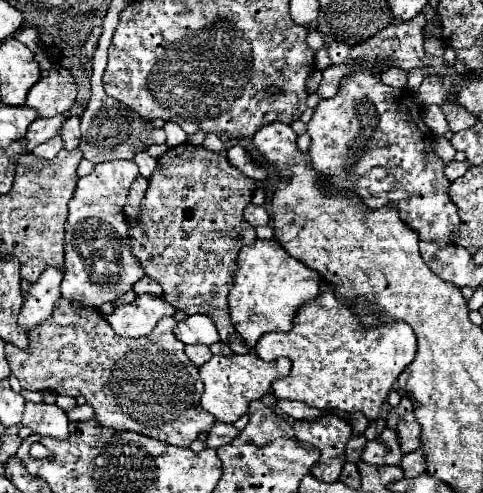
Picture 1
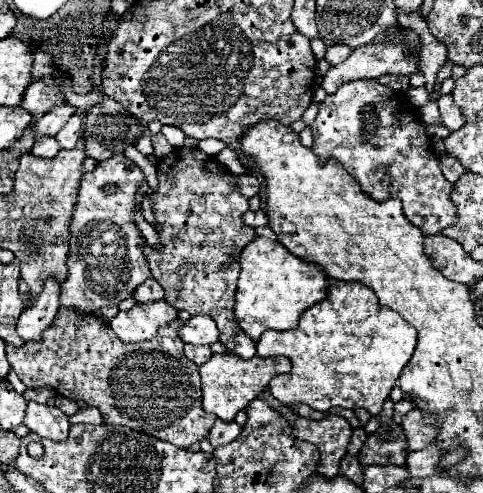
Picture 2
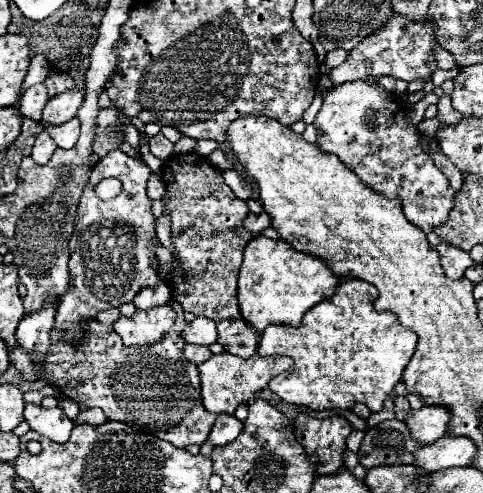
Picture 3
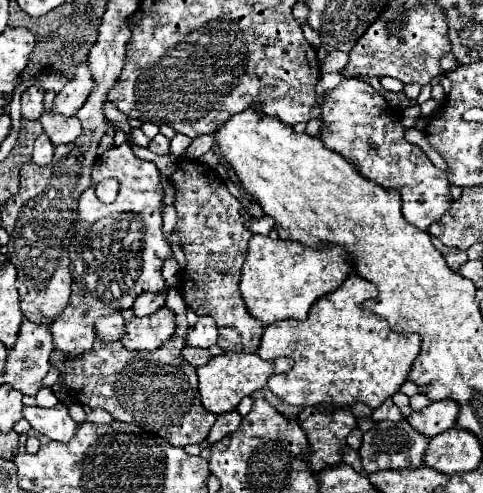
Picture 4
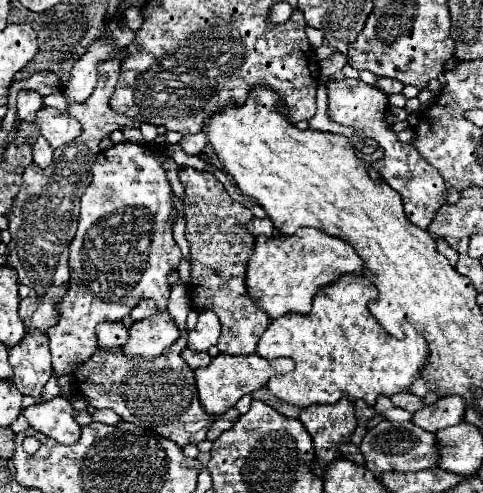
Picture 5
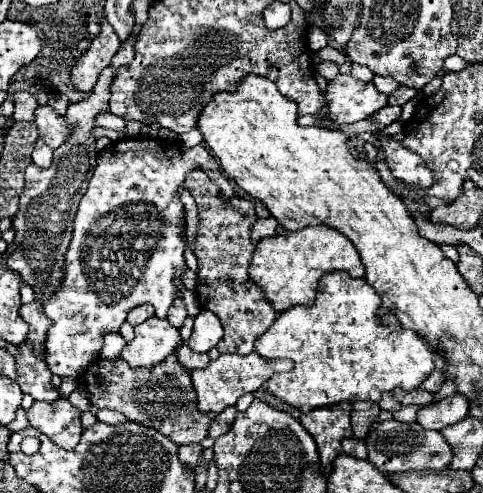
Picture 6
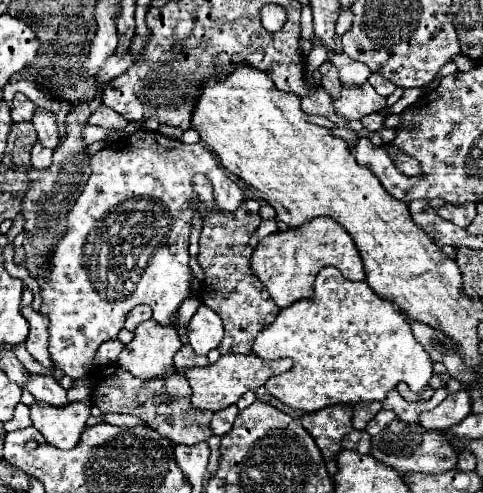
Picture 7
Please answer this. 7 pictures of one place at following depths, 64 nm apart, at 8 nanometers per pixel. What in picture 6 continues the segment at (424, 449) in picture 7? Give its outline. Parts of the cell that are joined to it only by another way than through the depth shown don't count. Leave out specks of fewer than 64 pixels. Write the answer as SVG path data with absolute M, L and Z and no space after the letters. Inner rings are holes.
M386 420L366 436L368 460L386 474L394 472L442 472L452 462L452 446L436 430L426 430L418 422Z

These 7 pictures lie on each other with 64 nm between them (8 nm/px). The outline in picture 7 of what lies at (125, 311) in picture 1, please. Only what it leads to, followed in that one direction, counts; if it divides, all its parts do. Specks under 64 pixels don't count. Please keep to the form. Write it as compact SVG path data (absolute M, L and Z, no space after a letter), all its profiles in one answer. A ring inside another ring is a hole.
M146 320L134 330L134 340L124 346L118 364L140 380L164 376L174 368L174 354L182 342L172 326L164 328L154 320Z

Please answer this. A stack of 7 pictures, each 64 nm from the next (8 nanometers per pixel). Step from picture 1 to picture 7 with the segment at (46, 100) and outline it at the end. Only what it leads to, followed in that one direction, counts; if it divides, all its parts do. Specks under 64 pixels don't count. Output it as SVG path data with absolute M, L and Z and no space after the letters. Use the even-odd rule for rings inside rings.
M16 94L12 100L12 120L14 122L24 122L24 120L32 120L36 106L24 96L24 94Z

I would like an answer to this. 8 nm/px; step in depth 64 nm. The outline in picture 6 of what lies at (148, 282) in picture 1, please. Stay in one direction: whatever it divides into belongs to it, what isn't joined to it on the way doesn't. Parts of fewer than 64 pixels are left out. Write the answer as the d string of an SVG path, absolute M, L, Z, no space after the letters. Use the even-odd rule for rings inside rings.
M140 304L140 306L136 306L136 308L132 308L132 310L128 312L126 322L128 322L130 326L138 326L138 324L142 324L144 320L148 320L150 316L154 316L154 308L152 308L150 304Z

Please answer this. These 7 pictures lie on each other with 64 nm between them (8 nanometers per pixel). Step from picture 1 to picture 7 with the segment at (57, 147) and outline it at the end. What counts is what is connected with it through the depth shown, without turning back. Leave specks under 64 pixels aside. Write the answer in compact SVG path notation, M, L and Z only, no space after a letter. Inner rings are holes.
M36 142L34 148L32 148L32 166L40 168L40 170L48 168L50 162L52 162L52 154L54 154L52 148L46 148L40 142Z

